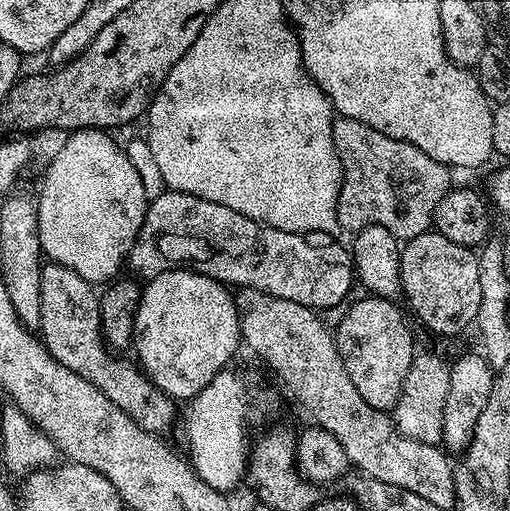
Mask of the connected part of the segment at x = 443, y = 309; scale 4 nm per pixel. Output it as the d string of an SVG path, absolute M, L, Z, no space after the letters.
M428 229L417 237L406 240L399 252L399 285L402 298L407 298L406 306L411 306L410 314L420 319L435 335L459 335L467 326L475 323L481 309L481 273L479 257L472 248L462 247L449 237L434 229Z

